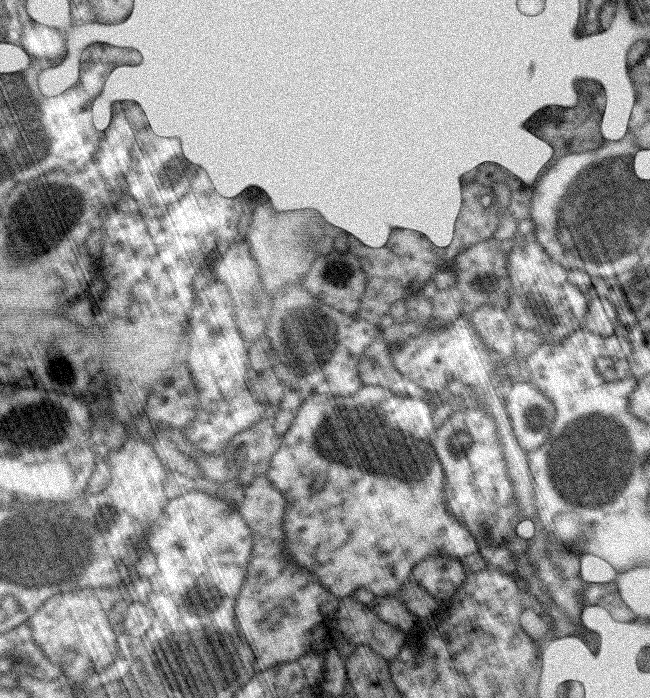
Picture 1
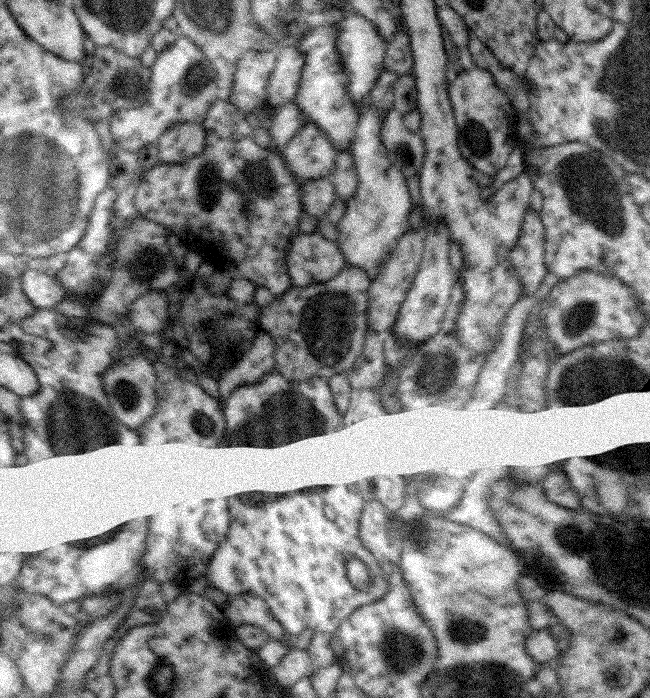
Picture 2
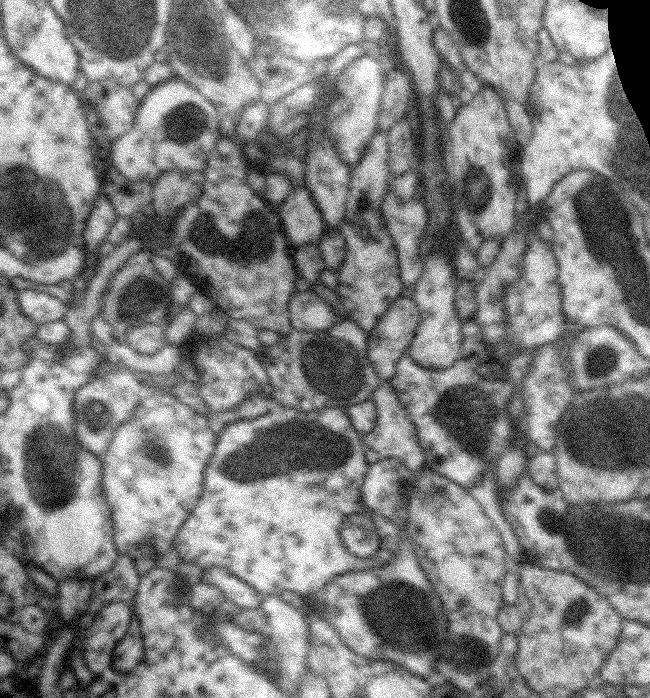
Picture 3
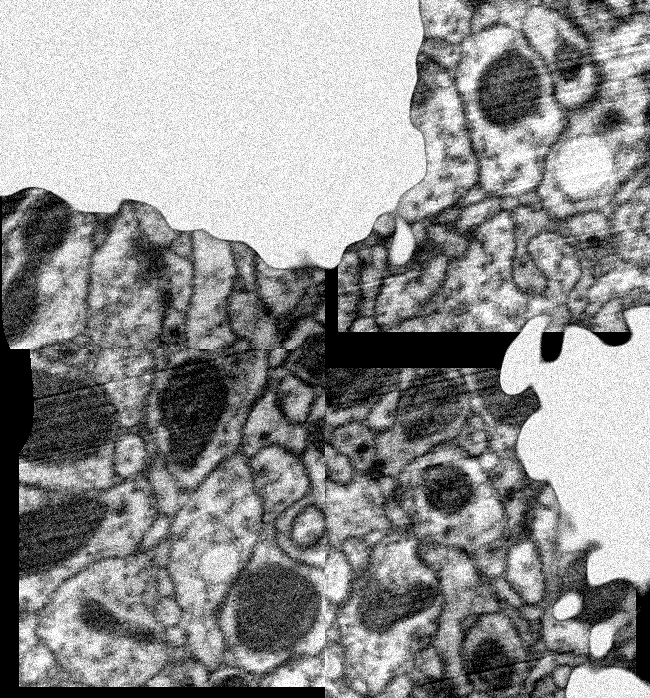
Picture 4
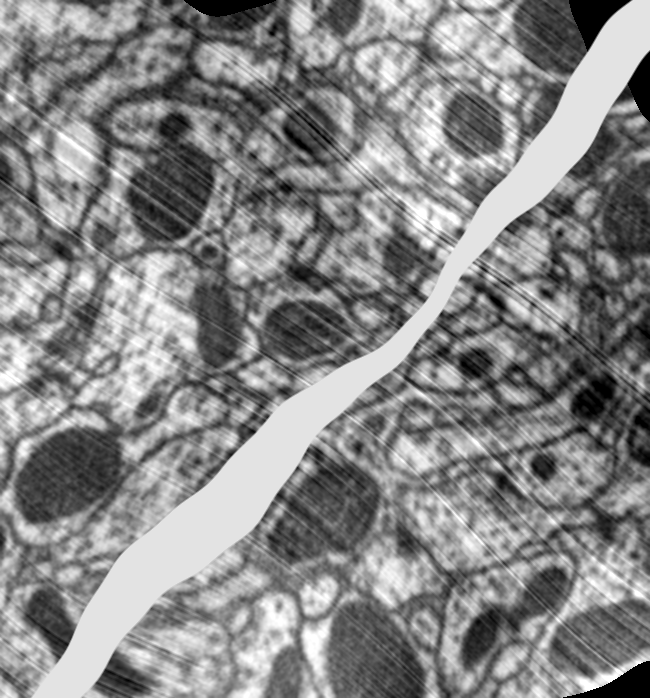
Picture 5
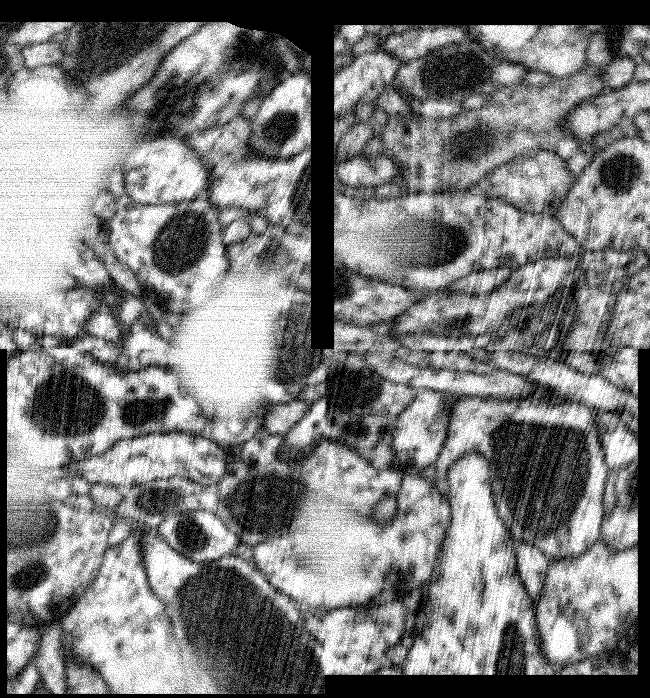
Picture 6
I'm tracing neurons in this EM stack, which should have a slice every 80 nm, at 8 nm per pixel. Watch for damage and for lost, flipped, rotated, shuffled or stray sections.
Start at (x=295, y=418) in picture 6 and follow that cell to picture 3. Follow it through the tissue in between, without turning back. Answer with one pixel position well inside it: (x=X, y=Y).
(x=391, y=338)

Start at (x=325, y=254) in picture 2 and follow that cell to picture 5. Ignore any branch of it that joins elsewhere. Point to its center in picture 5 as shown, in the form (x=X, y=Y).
(x=371, y=313)

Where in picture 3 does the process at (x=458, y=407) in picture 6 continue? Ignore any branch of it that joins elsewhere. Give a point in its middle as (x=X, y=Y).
(x=154, y=477)

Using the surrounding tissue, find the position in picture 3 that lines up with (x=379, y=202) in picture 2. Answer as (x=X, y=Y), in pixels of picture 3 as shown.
(x=371, y=266)

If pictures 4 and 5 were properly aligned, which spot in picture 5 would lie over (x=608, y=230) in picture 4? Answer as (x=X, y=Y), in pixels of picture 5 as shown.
(x=4, y=147)

